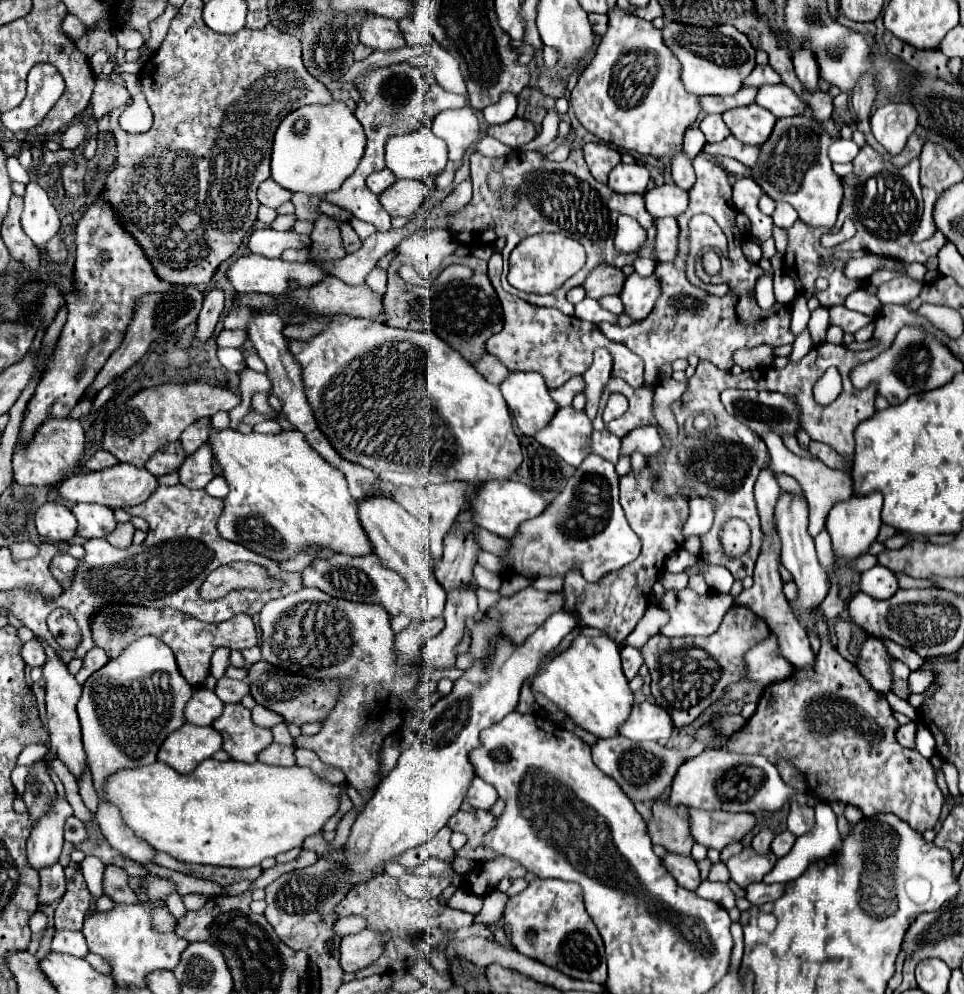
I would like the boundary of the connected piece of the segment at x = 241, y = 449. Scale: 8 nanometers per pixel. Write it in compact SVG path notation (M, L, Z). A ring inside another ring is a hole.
M212 428L210 440L212 452L224 468L224 478L230 486L230 494L224 500L224 512L218 520L218 532L226 540L234 540L276 562L286 562L294 554L304 550L330 550L334 554L368 556L372 554L372 542L358 520L358 504L348 496L348 484L344 476L332 468L318 452L308 448L304 436L296 430L282 434L240 434L238 430L226 428L216 432Z

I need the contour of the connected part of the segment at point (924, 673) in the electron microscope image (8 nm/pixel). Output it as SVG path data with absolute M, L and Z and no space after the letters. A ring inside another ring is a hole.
M930 662L930 664L924 664L924 668L920 668L920 670L916 670L916 672L912 672L910 674L910 690L912 692L924 692L932 682L934 682L934 678L936 678L936 670L932 668L934 664Z

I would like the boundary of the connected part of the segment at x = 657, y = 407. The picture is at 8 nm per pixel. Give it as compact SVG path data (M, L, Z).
M674 378L662 380L656 390L654 390L654 400L652 400L652 410L658 420L658 426L666 432L668 440L674 440L678 434L678 424L672 414L672 404L684 394L688 382L676 382Z

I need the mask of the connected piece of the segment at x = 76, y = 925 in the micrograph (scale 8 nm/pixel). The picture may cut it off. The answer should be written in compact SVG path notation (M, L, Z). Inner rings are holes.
M78 862L66 866L66 894L62 896L54 920L58 930L82 930L84 912L90 906L90 892L86 888L82 868Z

